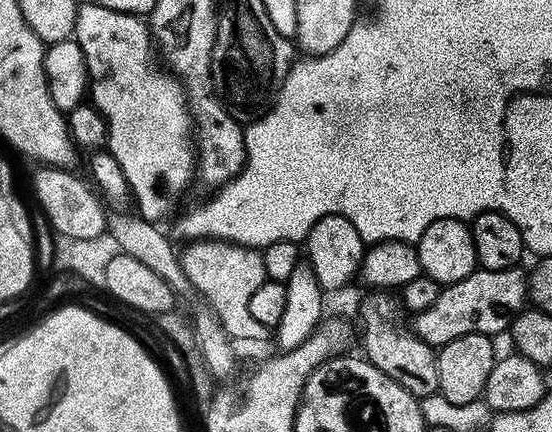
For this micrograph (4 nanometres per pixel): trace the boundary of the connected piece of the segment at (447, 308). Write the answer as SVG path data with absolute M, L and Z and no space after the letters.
M479 267L472 275L468 275L468 279L441 286L436 301L430 307L413 314L414 336L424 343L441 347L452 343L452 339L460 339L460 335L469 333L482 333L491 339L497 338L497 333L505 334L514 318L528 305L528 277L520 270L521 268L515 267L504 271L488 271Z

